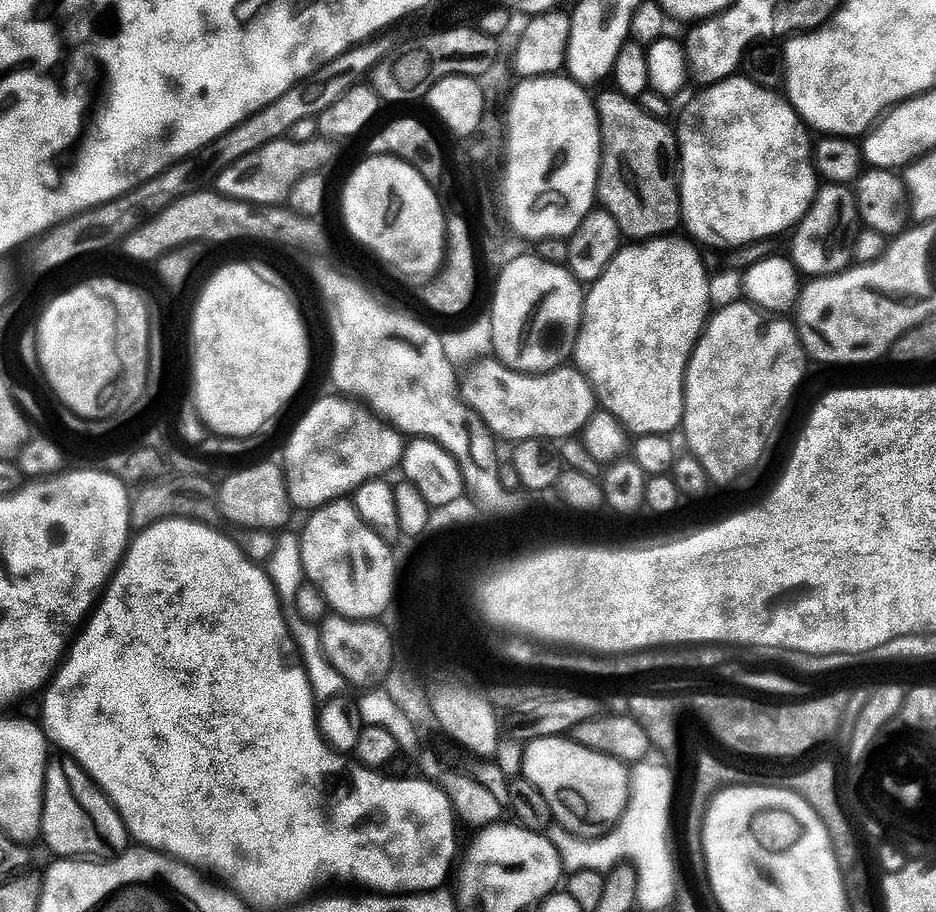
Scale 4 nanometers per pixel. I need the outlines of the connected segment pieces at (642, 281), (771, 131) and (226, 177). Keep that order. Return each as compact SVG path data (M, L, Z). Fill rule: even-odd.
M669 234L660 236L656 240L632 242L621 247L618 255L610 262L610 266L606 266L602 278L598 278L596 283L587 289L584 297L585 318L576 339L575 367L579 368L580 373L592 383L592 389L596 392L599 407L603 411L614 414L614 418L618 418L618 422L622 422L622 426L633 437L649 436L650 434L667 436L675 433L675 428L677 431L683 425L684 379L688 373L688 363L692 357L692 351L696 349L696 344L700 341L700 335L704 332L704 327L708 325L710 313L714 308L710 298L710 286L708 285L710 272L709 269L704 269L704 264L700 261L701 249L691 239L683 238L684 240L679 240L678 237L679 235Z
M737 74L717 84L709 84L689 102L680 116L678 127L678 183L680 185L680 215L683 227L688 227L687 235L697 245L708 248L724 248L731 250L742 248L747 244L758 243L759 240L779 237L779 232L791 233L796 225L812 211L818 191L818 177L814 163L814 144L810 139L809 129L800 115L792 108L787 99L779 91L758 86L743 74Z
M277 138L274 142L262 146L262 150L246 154L246 158L234 162L234 166L221 173L214 183L215 191L247 204L258 204L262 208L283 205L291 197L294 186L302 182L302 178L325 171L324 167L336 156L336 148L337 145L333 141L323 138L310 142Z

